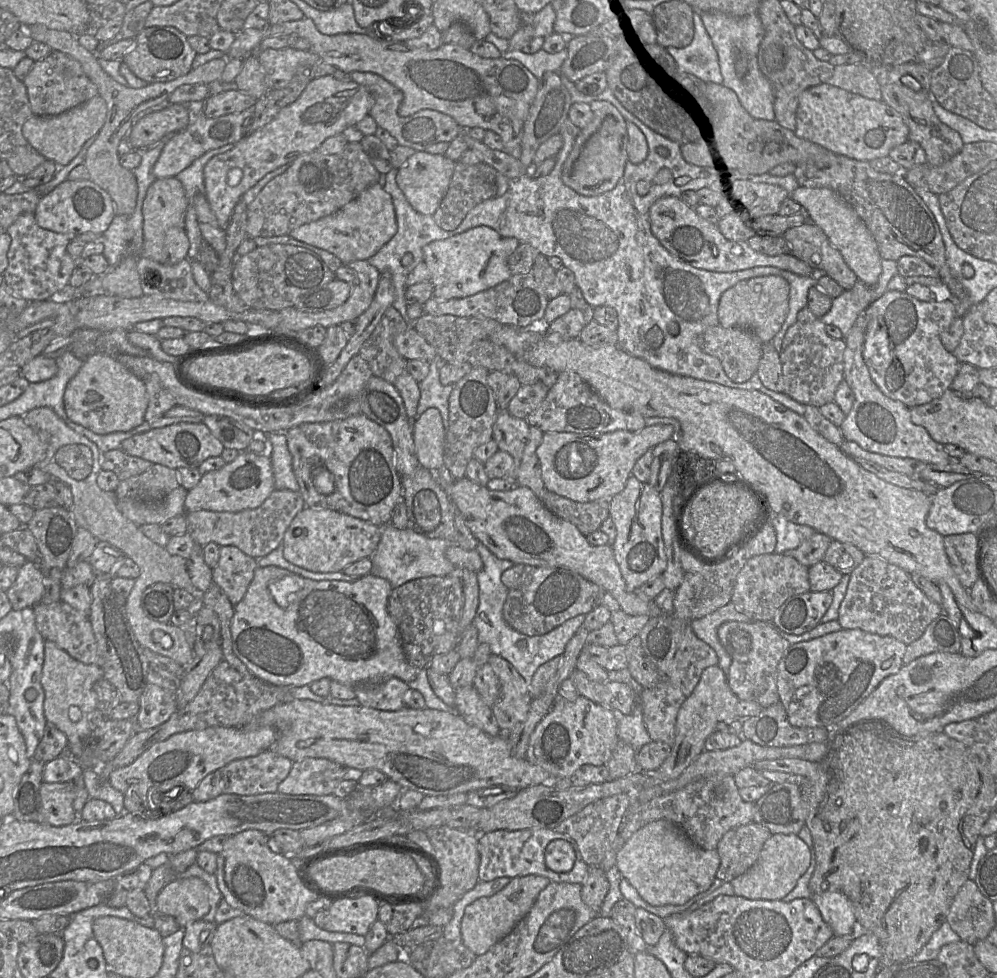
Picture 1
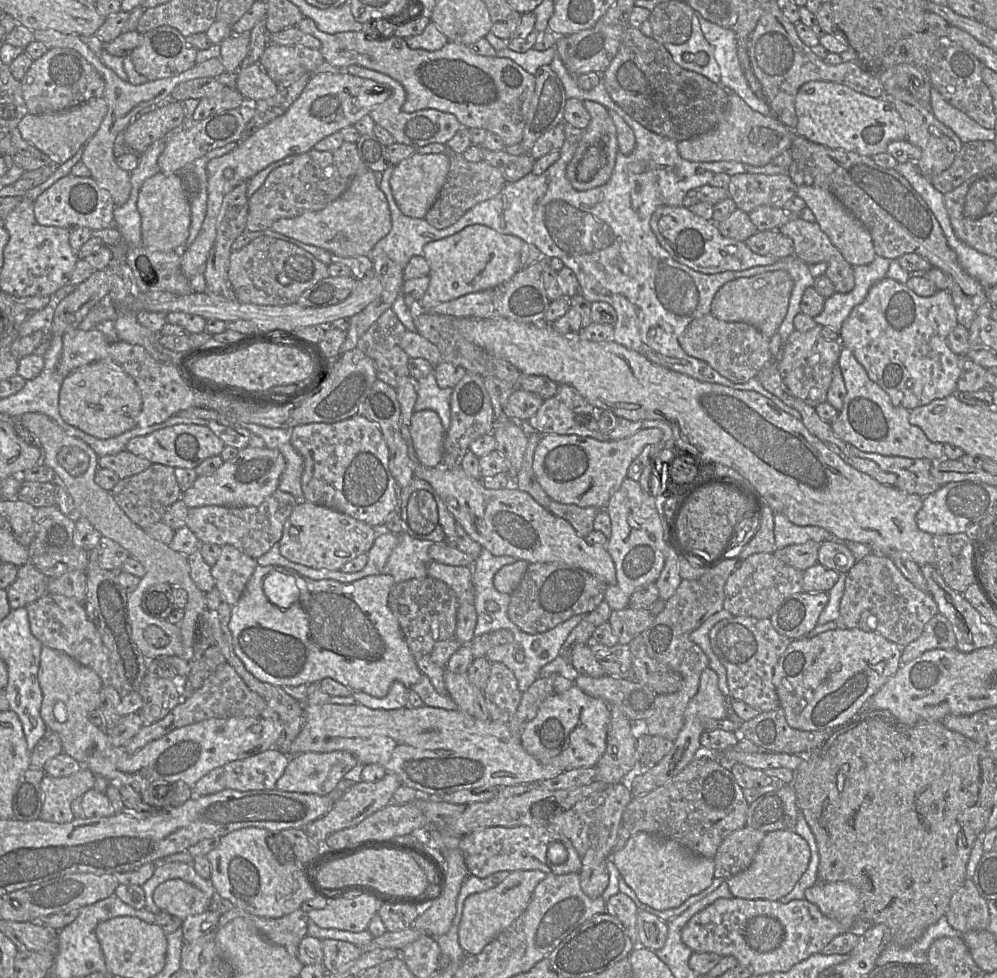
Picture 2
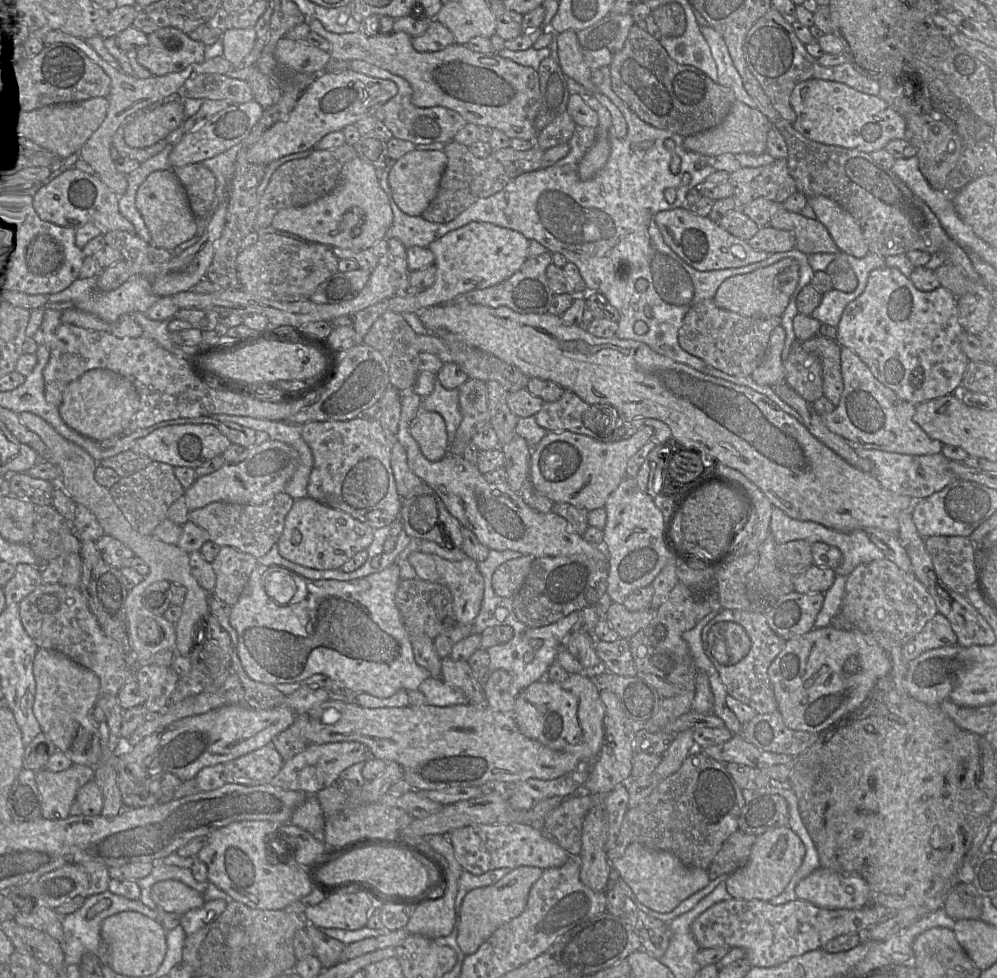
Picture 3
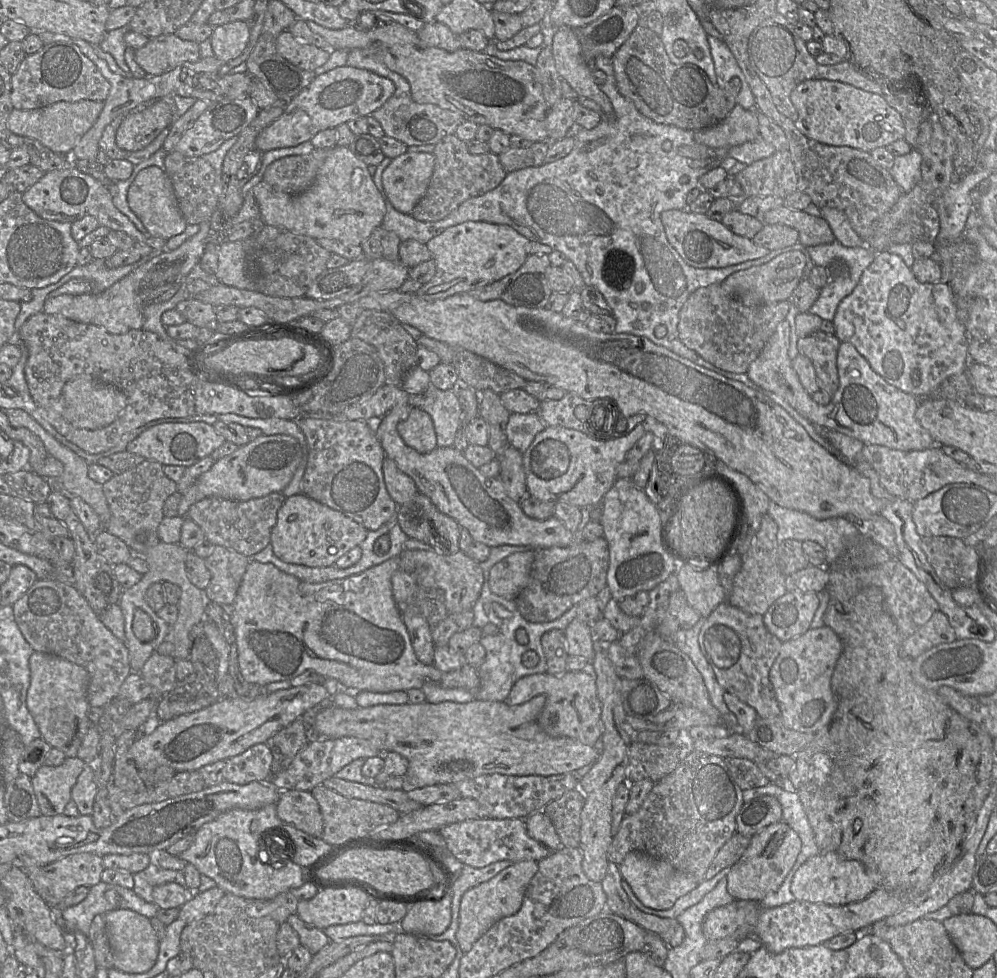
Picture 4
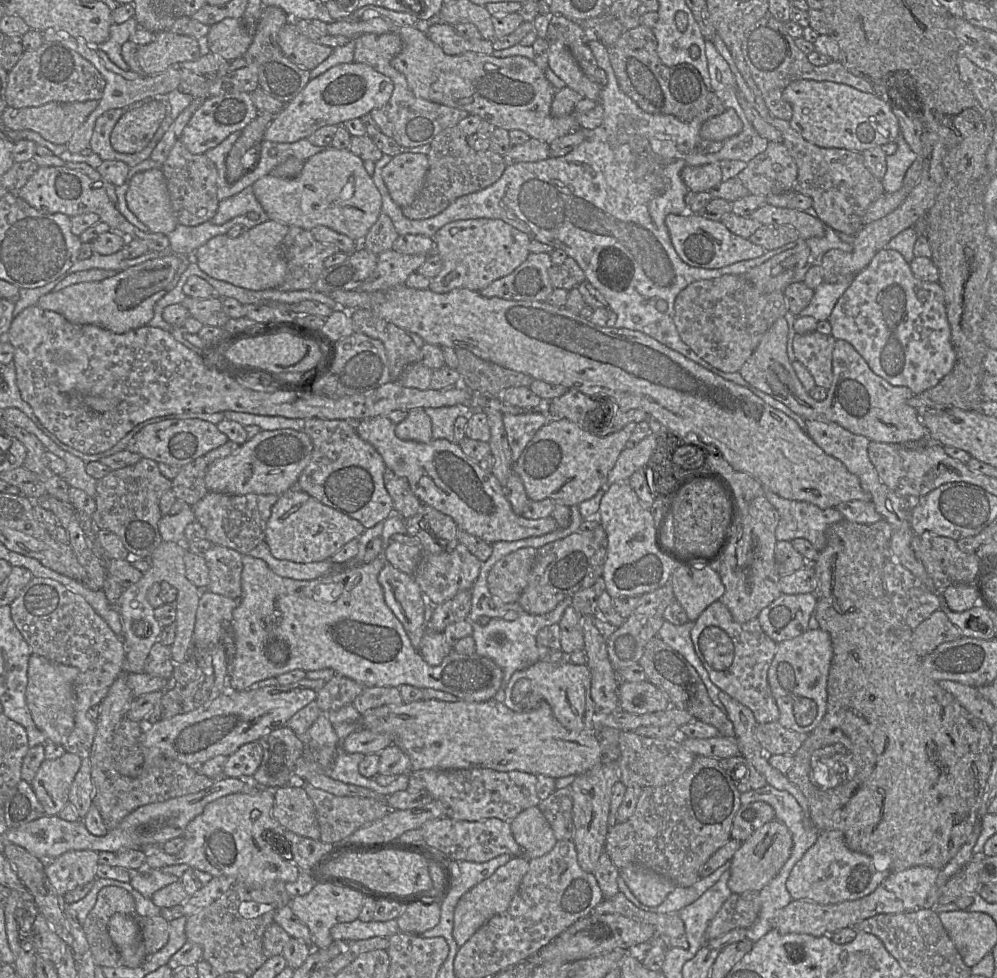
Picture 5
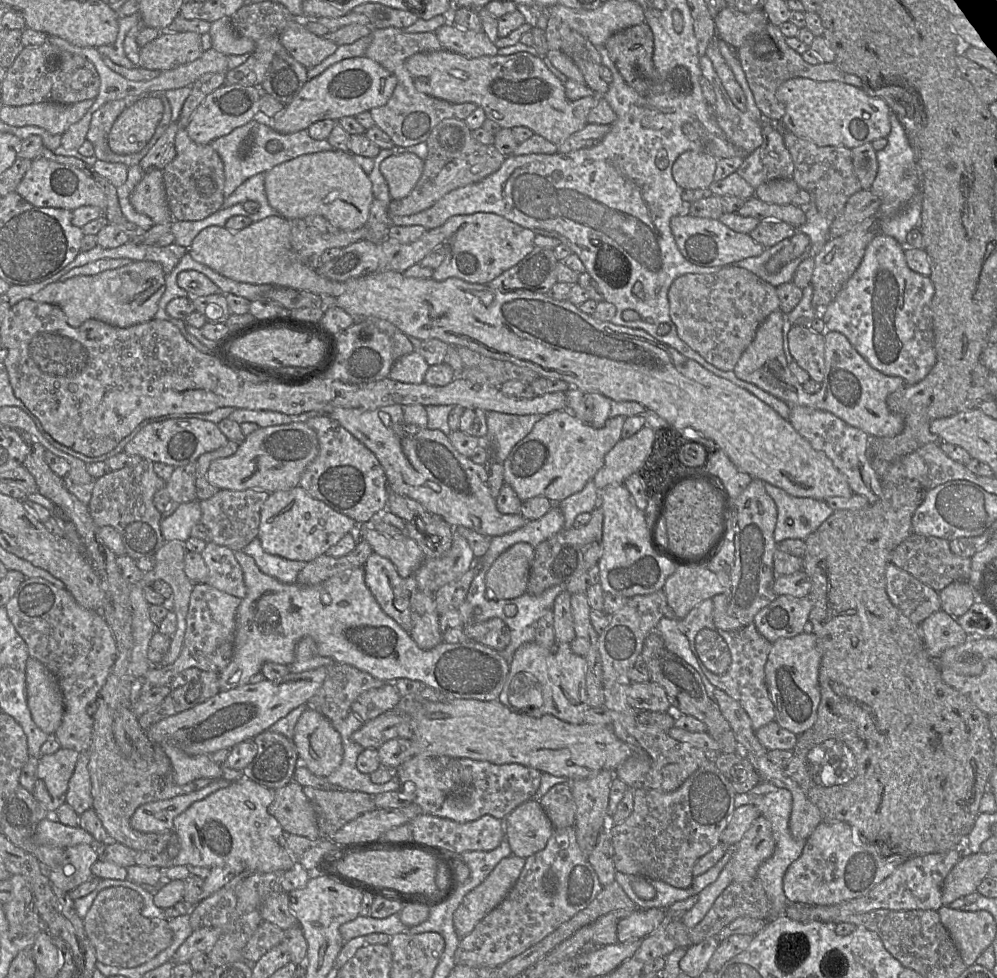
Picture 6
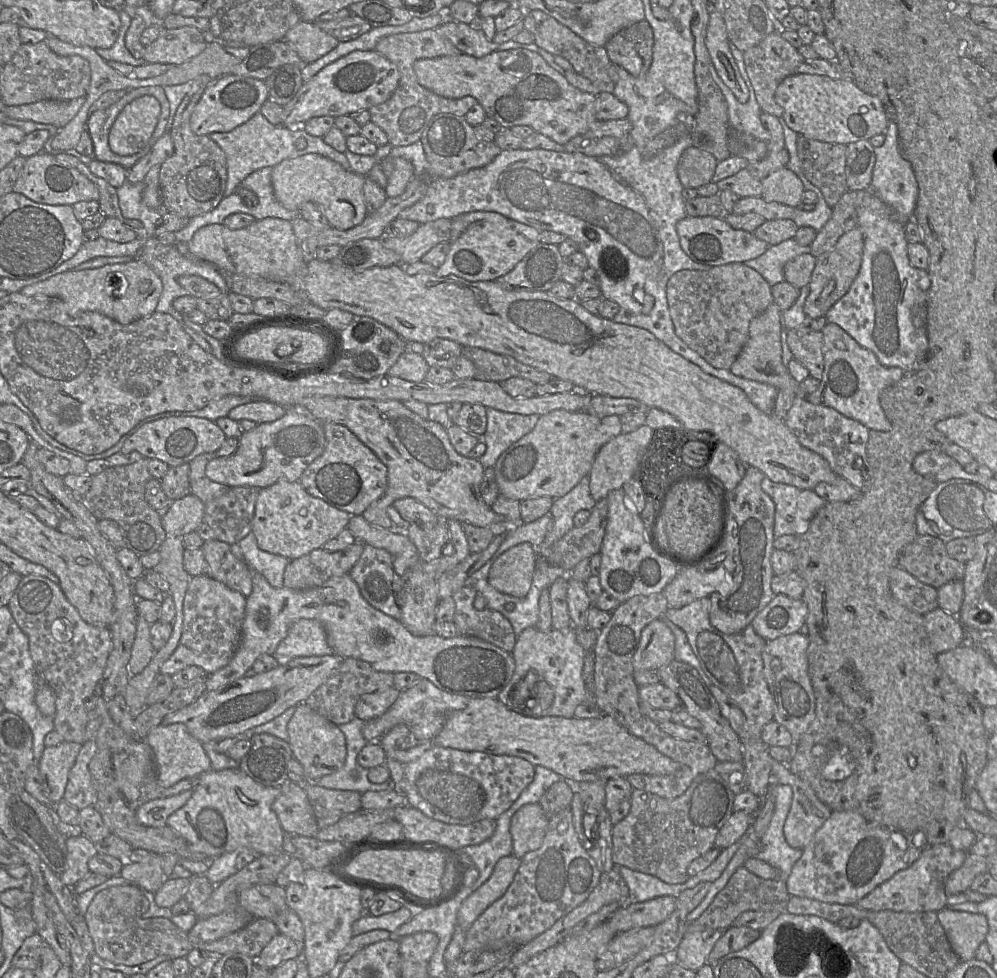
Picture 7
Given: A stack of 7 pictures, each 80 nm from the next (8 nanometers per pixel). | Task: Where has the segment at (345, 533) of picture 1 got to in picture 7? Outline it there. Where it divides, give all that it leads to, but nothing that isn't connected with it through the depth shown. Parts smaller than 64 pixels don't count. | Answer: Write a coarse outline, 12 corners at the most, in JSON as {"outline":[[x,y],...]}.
{"outline":[[299,482],[259,491],[252,532],[290,560],[322,548],[351,514]]}

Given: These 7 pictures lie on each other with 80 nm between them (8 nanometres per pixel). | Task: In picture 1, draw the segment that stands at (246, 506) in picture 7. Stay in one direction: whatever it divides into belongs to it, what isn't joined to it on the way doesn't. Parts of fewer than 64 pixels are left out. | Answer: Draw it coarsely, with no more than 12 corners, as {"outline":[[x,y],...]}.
{"outline":[[275,489],[257,508],[186,512],[196,545],[234,546],[253,558],[281,544],[305,507]]}

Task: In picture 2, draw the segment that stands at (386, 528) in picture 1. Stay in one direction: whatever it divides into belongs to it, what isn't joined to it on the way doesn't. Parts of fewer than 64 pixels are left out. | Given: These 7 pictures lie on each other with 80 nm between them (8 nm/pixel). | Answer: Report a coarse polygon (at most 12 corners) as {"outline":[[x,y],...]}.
{"outline":[[405,531],[383,573],[396,584],[429,577],[434,542]]}

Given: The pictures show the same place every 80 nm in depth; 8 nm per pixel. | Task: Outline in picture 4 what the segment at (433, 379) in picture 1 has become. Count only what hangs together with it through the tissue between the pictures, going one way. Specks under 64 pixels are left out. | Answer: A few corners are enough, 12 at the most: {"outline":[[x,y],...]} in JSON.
{"outline":[[431,384],[421,409],[437,446],[453,446],[465,426],[457,389]]}

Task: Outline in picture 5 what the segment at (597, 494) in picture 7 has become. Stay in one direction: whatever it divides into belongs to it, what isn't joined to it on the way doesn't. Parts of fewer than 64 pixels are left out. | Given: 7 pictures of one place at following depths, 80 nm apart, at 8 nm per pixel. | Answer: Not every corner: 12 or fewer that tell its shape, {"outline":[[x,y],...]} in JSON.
{"outline":[[650,433],[620,453],[607,484],[628,481],[656,448]]}

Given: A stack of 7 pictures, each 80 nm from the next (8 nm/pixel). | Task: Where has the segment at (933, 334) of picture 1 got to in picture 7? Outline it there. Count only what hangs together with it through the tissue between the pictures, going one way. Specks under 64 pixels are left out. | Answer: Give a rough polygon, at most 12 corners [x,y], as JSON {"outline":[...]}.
{"outline":[[871,190],[862,263],[825,314],[886,367],[925,360],[927,270]]}

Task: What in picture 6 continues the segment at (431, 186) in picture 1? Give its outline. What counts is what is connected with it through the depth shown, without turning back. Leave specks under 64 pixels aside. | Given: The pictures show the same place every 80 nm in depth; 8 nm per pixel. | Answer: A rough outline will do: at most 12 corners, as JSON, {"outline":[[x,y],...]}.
{"outline":[[390,155],[380,163],[393,200],[403,199],[421,177],[419,156]]}

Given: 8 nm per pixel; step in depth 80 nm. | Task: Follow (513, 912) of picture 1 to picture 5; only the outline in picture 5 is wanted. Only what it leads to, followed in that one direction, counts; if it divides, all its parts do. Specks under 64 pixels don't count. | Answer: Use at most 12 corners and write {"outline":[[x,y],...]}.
{"outline":[[512,857],[463,894],[454,910],[458,947],[507,910],[529,869]]}

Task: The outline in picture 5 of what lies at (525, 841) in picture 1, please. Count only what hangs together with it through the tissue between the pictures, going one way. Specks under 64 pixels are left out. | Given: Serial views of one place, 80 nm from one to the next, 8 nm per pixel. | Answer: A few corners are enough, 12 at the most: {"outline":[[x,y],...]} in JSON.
{"outline":[[426,821],[424,844],[454,861],[523,856],[510,821]]}

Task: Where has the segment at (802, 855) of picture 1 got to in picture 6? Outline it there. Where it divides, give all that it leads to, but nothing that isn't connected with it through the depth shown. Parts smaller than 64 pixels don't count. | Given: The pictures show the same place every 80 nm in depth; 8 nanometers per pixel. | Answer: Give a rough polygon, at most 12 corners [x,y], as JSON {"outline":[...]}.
{"outline":[[760,815],[734,847],[732,881],[757,878],[772,856],[771,823]]}

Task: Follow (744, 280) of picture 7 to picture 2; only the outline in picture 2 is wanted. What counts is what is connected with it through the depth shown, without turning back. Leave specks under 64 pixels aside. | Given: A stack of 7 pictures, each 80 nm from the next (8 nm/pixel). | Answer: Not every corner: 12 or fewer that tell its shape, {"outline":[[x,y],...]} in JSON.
{"outline":[[711,313],[678,338],[734,383],[771,361],[770,338]]}

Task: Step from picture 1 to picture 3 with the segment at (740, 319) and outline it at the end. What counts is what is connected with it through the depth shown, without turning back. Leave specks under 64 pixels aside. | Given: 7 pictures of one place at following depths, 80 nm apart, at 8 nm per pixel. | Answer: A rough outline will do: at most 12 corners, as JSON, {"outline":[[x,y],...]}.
{"outline":[[783,258],[727,278],[713,300],[745,317],[782,316],[800,266]]}

